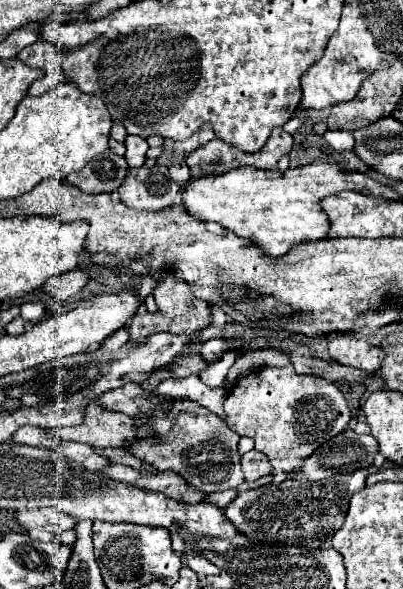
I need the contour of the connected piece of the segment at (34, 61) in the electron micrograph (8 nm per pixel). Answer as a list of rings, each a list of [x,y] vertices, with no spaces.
[[[37,41],[33,45],[27,45],[25,49],[21,49],[21,53],[17,57],[25,65],[43,69],[43,73],[45,73],[41,79],[31,83],[29,95],[43,95],[49,89],[53,89],[65,81],[65,75],[61,69],[61,53],[55,45],[49,45],[47,41]]]

